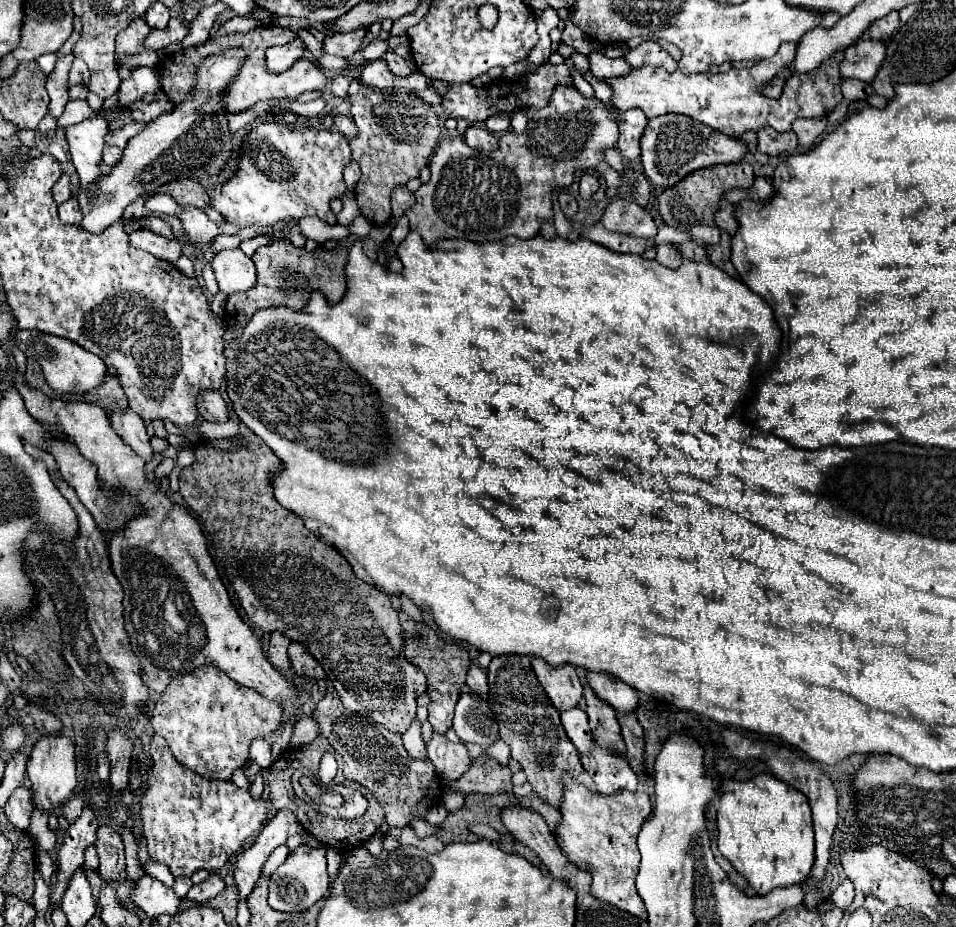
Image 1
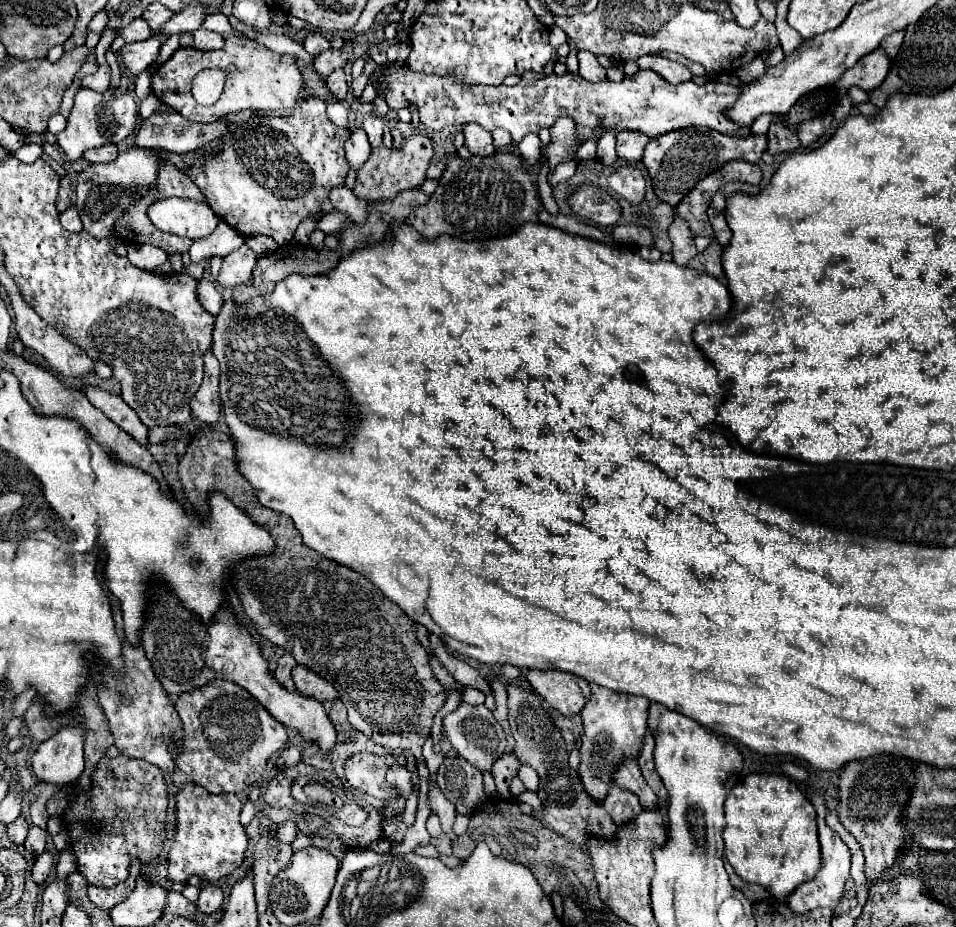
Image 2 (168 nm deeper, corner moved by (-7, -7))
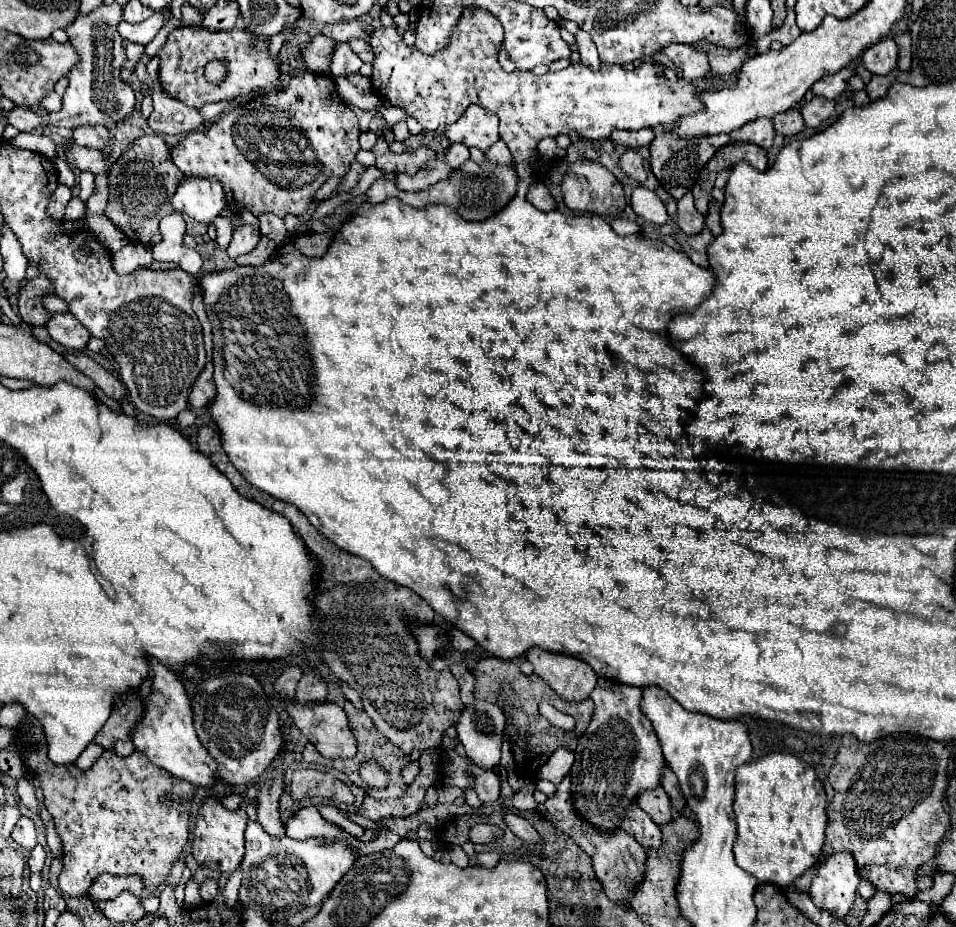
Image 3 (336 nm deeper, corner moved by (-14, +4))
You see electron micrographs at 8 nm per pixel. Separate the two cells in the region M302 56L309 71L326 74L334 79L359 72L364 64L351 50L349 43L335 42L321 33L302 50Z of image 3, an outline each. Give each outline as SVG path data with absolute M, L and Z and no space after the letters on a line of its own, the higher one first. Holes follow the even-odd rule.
M321 33L312 38L311 43L302 50L302 56L306 68L312 72L318 72L320 74L331 75L330 65L333 59L333 51L338 42L332 40L328 36Z
M337 43L335 51L333 51L333 59L330 65L332 77L347 77L355 72L359 72L359 68L364 62L359 56L351 50L349 43Z

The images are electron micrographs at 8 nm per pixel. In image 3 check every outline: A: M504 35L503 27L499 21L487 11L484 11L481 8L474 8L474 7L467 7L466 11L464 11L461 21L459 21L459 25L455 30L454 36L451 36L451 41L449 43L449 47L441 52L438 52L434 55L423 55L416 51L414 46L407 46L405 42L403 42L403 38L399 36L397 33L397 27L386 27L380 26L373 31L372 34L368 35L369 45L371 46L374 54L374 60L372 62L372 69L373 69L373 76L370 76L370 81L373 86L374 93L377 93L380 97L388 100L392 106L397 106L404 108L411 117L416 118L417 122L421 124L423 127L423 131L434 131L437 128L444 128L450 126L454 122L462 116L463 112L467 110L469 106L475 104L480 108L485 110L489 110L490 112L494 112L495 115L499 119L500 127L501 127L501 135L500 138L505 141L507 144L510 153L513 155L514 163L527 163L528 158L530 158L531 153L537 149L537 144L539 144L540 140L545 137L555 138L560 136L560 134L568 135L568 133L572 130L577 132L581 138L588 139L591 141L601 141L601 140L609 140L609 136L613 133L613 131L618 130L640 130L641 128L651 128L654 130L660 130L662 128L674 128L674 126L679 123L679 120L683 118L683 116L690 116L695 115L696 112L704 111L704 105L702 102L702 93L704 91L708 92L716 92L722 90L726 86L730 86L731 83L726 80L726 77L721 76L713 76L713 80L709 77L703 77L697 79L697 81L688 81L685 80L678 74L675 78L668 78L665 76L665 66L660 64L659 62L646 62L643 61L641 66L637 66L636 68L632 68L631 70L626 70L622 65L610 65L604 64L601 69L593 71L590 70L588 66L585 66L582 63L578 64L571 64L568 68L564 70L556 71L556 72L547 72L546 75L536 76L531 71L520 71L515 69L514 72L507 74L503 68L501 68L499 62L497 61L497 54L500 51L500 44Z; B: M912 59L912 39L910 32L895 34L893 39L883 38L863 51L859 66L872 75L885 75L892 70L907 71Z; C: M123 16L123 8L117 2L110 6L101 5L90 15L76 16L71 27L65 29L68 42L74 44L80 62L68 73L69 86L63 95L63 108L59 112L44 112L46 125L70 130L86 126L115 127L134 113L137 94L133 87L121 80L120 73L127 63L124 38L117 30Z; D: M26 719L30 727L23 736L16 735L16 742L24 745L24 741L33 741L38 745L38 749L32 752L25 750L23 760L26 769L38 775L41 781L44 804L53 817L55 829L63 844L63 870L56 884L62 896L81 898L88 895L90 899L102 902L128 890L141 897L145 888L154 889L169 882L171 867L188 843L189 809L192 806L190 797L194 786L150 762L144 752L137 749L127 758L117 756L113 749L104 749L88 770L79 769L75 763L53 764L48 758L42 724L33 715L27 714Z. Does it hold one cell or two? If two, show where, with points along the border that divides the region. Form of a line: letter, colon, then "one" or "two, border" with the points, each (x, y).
A: one
B: two, border (892, 39), (897, 47), (898, 66)
C: one
D: two, border (146, 887), (141, 878), (135, 874), (124, 876), (100, 874), (88, 888), (88, 894)

